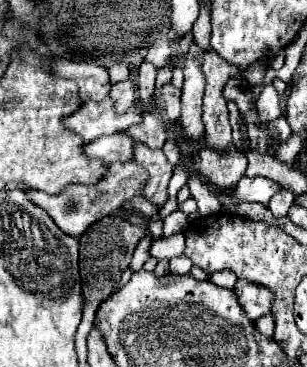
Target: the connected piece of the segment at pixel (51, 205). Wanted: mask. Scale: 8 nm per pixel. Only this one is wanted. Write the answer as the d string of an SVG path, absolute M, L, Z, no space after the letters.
M134 161L112 163L108 165L106 175L96 185L70 185L64 193L56 197L50 197L42 191L26 191L26 197L38 207L42 207L54 219L54 223L62 231L66 231L66 235L80 237L86 231L86 227L96 223L96 219L102 219L114 213L116 209L120 209L122 203L130 201L134 195L142 195L142 187L146 185L146 179L148 179L146 169L140 163L134 163Z

